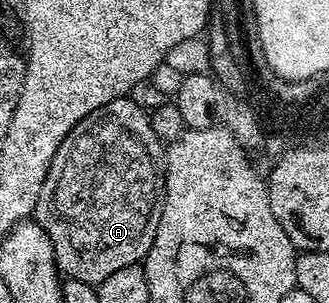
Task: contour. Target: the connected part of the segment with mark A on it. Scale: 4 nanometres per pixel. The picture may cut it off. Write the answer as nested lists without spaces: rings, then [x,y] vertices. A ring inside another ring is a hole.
[[[134,97],[118,98],[89,112],[89,116],[85,116],[85,120],[78,122],[69,132],[69,136],[65,136],[65,140],[61,140],[47,169],[45,184],[41,184],[41,196],[37,196],[33,220],[49,236],[55,253],[55,265],[67,278],[98,284],[104,282],[109,276],[113,276],[113,272],[121,272],[121,268],[140,265],[146,258],[149,248],[153,244],[153,236],[157,236],[157,224],[161,220],[163,211],[163,196],[167,192],[165,188],[165,142],[159,139],[158,132],[151,127],[150,116],[152,115]]]

